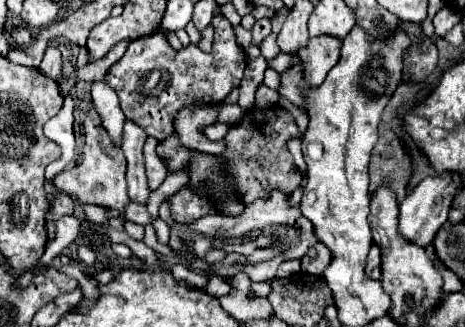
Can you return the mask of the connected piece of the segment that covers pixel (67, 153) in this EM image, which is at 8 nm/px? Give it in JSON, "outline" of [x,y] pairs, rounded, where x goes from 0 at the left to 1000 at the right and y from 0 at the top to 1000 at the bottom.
{"outline":[[[138,297],[133,346],[125,346],[116,364],[108,364],[95,388],[95,413],[103,425],[112,425],[116,437],[125,437],[133,456],[129,486],[108,498],[97,517],[97,541],[105,554],[112,554],[125,529],[142,517],[163,474],[159,468],[163,431],[159,431],[159,394],[155,394],[155,376],[159,376],[155,333],[159,333],[155,297]]]}

